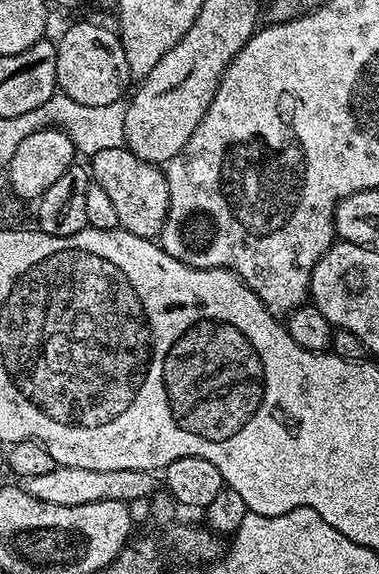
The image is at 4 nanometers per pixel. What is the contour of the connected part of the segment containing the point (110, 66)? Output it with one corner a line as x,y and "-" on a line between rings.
96,22
74,23
58,38
56,59
56,85
59,93
70,96
70,100
78,100
78,104
114,104
129,93
128,82
132,73
126,64
126,52
120,42
120,35
113,27
111,30

